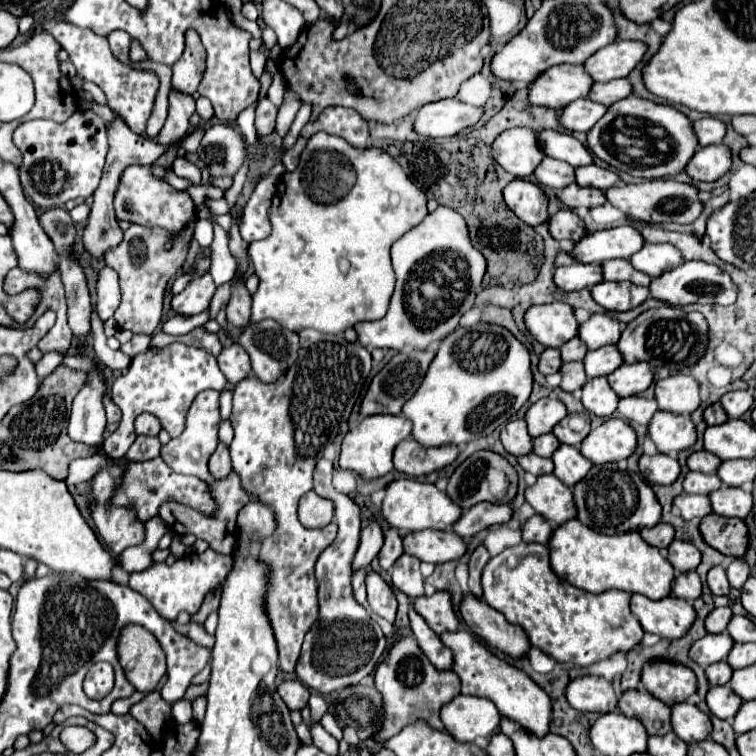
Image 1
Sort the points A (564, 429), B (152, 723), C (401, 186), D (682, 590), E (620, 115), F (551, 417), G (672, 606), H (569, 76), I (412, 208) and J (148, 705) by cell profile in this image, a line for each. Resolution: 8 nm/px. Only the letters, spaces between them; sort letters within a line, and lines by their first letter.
A
B J
C I
D
E
F
G
H

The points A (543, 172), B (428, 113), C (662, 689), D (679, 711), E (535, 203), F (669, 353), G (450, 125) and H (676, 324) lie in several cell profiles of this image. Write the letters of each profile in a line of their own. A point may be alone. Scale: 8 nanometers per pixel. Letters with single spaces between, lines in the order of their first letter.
A
B G
C
D
E
F H

